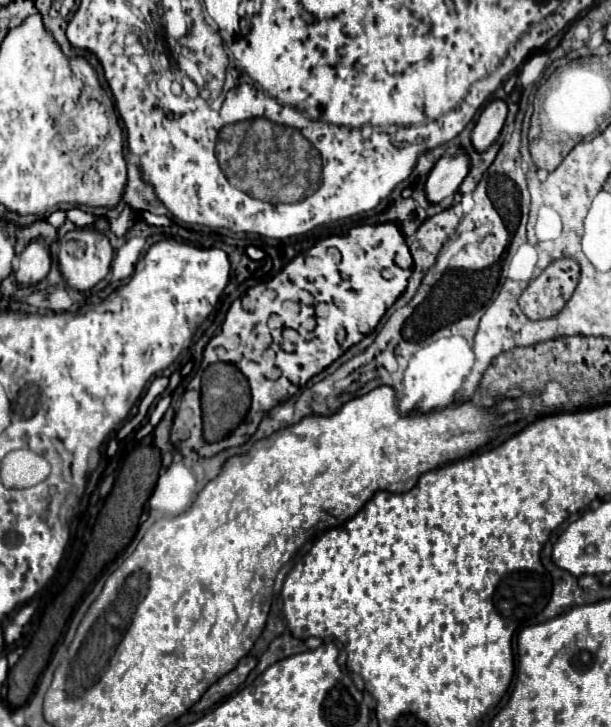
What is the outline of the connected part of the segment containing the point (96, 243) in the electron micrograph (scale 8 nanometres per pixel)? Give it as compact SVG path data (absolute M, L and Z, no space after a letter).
M83 227L73 229L59 239L59 265L65 281L79 291L89 291L97 281L101 281L111 267L113 261L113 247L109 243L109 237L97 229L97 227Z

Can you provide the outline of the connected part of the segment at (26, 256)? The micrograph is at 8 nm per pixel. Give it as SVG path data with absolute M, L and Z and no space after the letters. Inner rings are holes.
M43 237L33 239L21 253L15 277L21 285L37 285L51 267L51 247Z

